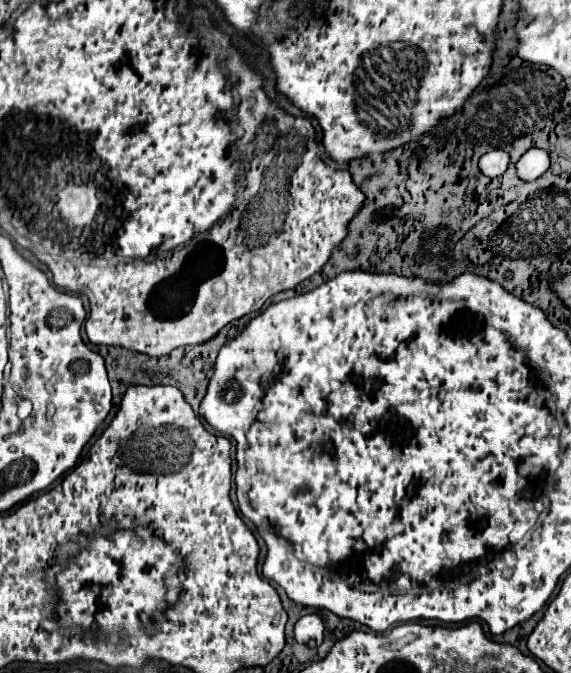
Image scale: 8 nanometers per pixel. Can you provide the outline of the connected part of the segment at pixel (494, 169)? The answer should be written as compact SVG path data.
M498 149L482 155L478 161L478 171L490 179L500 177L506 171L506 167L508 167L508 155Z

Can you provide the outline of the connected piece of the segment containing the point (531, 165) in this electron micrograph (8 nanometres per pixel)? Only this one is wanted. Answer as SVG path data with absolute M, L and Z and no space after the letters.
M530 149L516 161L516 175L522 181L534 181L550 167L550 155L544 149Z

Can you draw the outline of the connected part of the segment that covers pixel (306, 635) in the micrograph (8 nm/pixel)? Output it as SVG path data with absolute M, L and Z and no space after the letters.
M312 613L312 615L304 615L302 619L298 619L296 629L294 629L296 641L306 645L306 647L318 647L324 641L324 621L320 615Z

